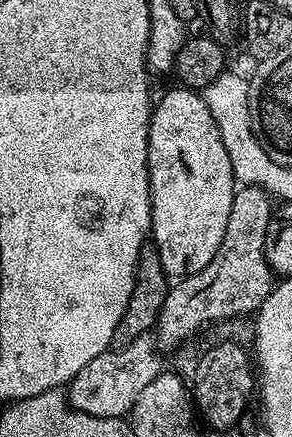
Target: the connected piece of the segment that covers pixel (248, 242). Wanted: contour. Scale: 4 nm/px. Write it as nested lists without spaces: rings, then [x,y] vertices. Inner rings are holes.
[[[246,185],[234,192],[231,219],[227,219],[227,231],[219,251],[215,251],[215,259],[201,273],[180,278],[165,295],[155,324],[158,346],[176,350],[202,326],[237,319],[240,313],[252,314],[260,309],[275,284],[275,274],[265,259],[265,236],[274,208],[264,189]]]

